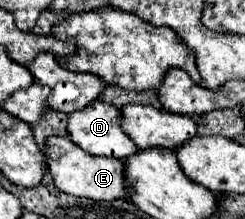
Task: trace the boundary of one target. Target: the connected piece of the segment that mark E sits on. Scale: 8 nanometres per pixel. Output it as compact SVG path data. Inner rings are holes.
M50 136L46 140L46 164L54 178L54 184L58 190L72 194L72 196L86 196L98 202L114 202L114 200L128 200L130 192L126 190L126 174L124 174L124 162L116 158L102 158L92 156L84 152L78 144L72 140Z

